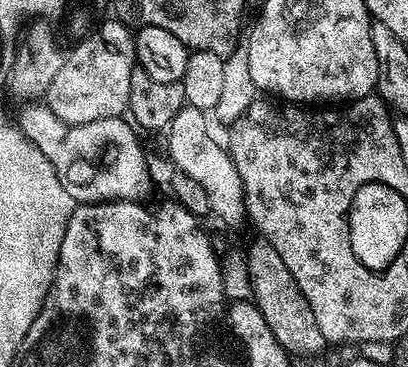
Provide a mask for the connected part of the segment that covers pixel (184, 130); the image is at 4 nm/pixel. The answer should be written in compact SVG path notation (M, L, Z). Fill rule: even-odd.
M183 106L174 117L165 135L166 146L170 149L170 158L175 171L187 174L204 192L210 201L210 214L223 222L223 227L238 226L247 221L246 197L240 180L240 172L236 172L236 164L230 158L230 151L210 135L210 126L206 123L207 115L194 106Z

